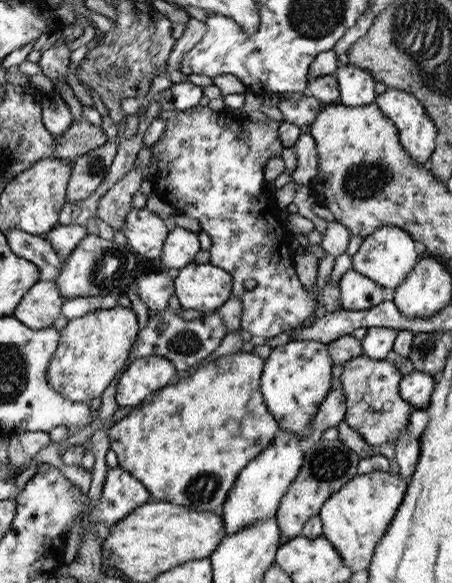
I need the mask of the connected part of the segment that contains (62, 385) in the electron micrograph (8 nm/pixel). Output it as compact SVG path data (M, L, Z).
M117 305L115 308L95 310L81 316L68 320L67 325L62 329L62 338L59 341L59 348L50 362L49 383L55 390L66 395L73 402L90 401L103 394L103 390L109 386L113 376L121 370L125 364L131 346L137 338L137 316L132 307Z

